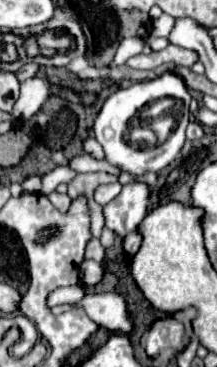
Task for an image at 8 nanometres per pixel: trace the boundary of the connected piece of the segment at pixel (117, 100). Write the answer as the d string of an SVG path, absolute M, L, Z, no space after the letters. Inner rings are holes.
M167 71L167 73L163 73L161 77L155 77L155 79L151 79L151 81L141 81L141 83L135 83L135 85L127 87L127 89L117 89L117 91L105 101L105 105L101 107L101 111L99 111L97 119L95 119L95 125L93 125L95 139L97 139L97 143L101 143L101 147L103 147L103 151L105 151L105 159L107 159L111 165L117 165L121 171L129 171L129 173L135 173L135 175L145 173L145 171L157 171L157 173L159 173L159 171L165 169L169 163L173 163L173 159L179 155L179 151L181 151L181 147L183 147L183 143L185 143L185 127L187 127L187 123L189 123L189 103L191 103L191 95L189 95L189 91L187 91L185 81L183 81L179 75L171 73L171 71ZM161 97L181 99L181 101L185 103L185 105L183 105L183 115L181 115L177 127L171 131L171 135L169 135L169 139L167 139L165 143L155 145L155 147L145 147L145 149L141 149L137 143L131 143L131 141L125 139L125 135L131 131L129 121L137 115L139 109L143 109L147 103L153 103L153 101L157 101L157 99L161 99Z

